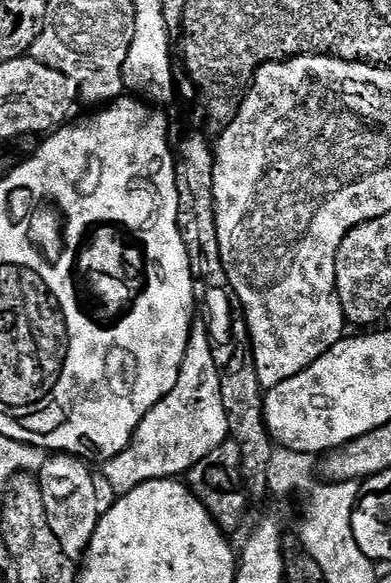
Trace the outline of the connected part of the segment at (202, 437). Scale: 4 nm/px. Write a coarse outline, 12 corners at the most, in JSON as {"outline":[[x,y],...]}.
{"outline":[[207,325],[177,385],[102,464],[121,496],[228,442]]}

